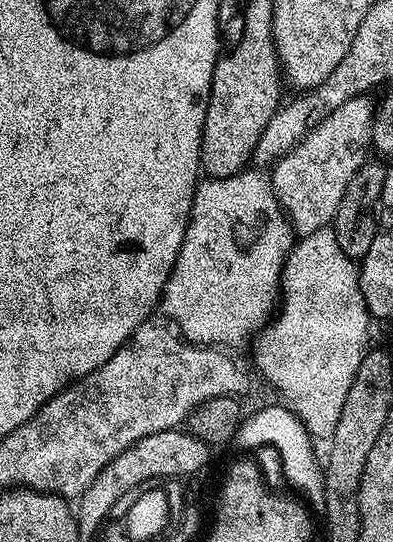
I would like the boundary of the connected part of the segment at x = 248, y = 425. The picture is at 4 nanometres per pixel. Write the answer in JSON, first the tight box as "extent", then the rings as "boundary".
{"extent":[234,406,325,512],"boundary":[[[267,406],[250,417],[249,415],[242,421],[240,428],[236,430],[234,438],[234,447],[241,450],[256,451],[264,445],[271,445],[281,456],[282,470],[285,474],[286,481],[291,485],[301,488],[307,496],[308,505],[317,509],[317,512],[325,509],[325,484],[324,473],[320,461],[316,460],[313,450],[313,438],[304,424],[298,420],[297,415],[288,407]]]}

